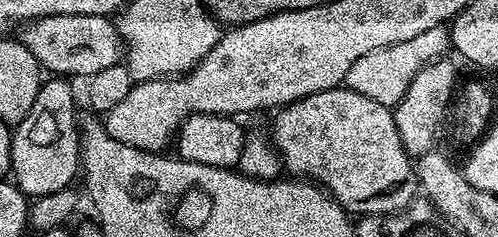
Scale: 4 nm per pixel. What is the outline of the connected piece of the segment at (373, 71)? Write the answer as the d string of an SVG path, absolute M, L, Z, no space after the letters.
M446 26L425 29L425 33L417 37L409 37L409 41L382 47L373 53L365 53L361 61L353 61L353 69L349 69L345 85L381 105L394 108L395 104L401 101L401 97L405 97L405 89L409 89L409 81L417 77L417 73L426 63L444 58L450 47L451 32Z

